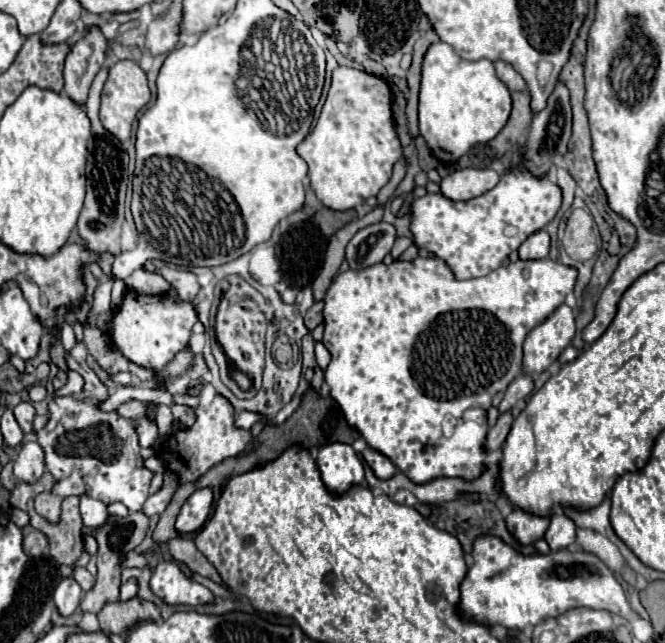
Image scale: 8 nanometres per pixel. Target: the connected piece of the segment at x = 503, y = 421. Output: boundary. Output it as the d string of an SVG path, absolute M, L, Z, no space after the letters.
M510 411L500 413L498 423L488 431L488 437L486 437L486 449L488 449L488 451L494 451L494 449L498 449L498 447L502 447L502 445L504 445L504 441L506 441L506 435L508 435L508 431L510 431L512 421L514 421L514 417L512 417L512 413L510 413Z

